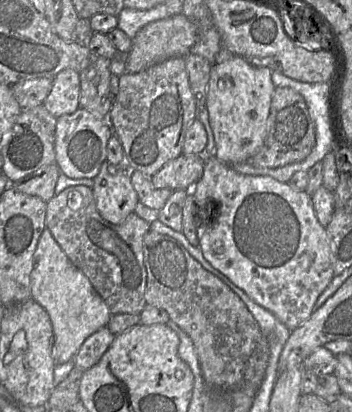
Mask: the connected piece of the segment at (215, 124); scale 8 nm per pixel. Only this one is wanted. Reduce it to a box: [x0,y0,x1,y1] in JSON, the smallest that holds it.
[205,56,275,165]

